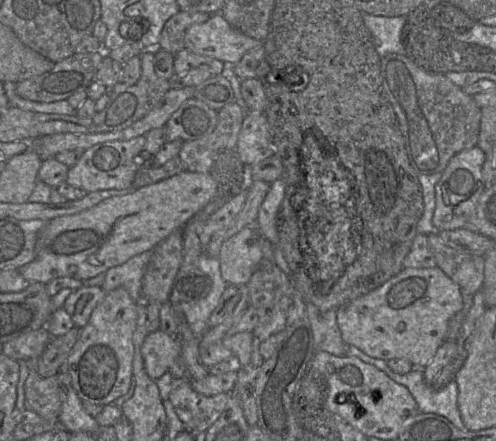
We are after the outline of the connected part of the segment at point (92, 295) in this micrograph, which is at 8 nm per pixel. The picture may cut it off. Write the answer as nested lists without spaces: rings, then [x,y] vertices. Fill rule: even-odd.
[[[83,286],[66,298],[63,307],[71,317],[75,327],[83,328],[87,324],[92,311],[105,295],[106,292],[99,286]]]

